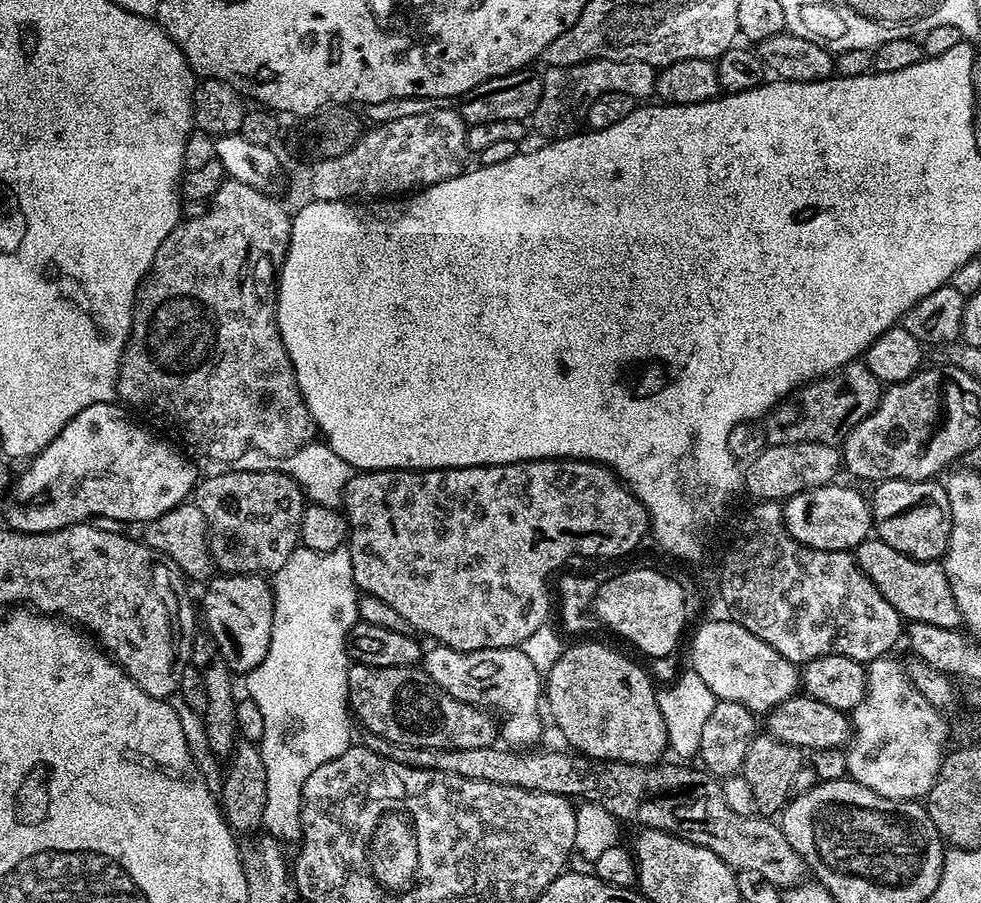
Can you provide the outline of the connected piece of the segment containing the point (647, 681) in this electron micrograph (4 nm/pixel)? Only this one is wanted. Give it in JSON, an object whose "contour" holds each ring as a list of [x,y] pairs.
{"contour":[[[576,644],[573,648],[565,647],[553,668],[546,673],[546,708],[552,711],[552,720],[556,723],[556,728],[569,740],[571,747],[577,753],[591,756],[594,760],[621,760],[627,764],[655,764],[661,759],[660,756],[665,751],[669,751],[667,734],[668,722],[662,710],[659,709],[657,700],[657,689],[652,688],[652,680],[635,664],[632,660],[627,660],[620,652],[615,652],[612,648],[607,648],[604,644]]]}

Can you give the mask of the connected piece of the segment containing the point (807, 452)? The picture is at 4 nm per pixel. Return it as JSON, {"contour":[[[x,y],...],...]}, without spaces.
{"contour":[[[798,442],[797,444],[769,444],[753,460],[747,461],[742,472],[742,488],[757,501],[783,502],[789,496],[811,488],[821,488],[837,479],[836,471],[842,468],[842,452],[837,445],[822,442]]]}

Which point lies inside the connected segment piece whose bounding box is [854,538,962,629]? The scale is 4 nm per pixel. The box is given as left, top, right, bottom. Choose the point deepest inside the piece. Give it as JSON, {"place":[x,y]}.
{"place":[919,591]}

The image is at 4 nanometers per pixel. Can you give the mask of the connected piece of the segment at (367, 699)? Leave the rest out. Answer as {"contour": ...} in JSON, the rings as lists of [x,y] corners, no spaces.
{"contour":[[[353,663],[348,669],[348,702],[371,735],[404,748],[491,748],[498,740],[498,724],[483,707],[456,700],[416,666],[371,668]]]}

